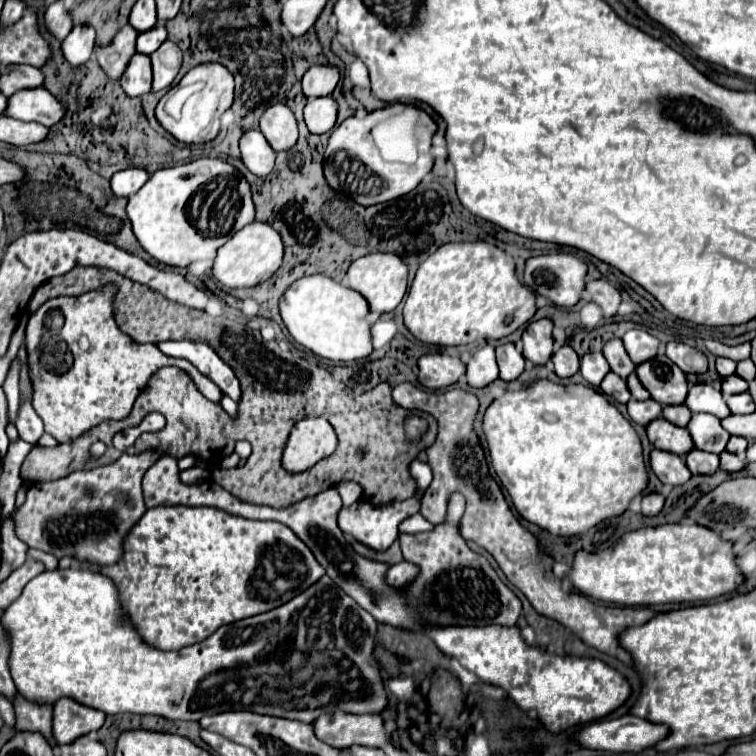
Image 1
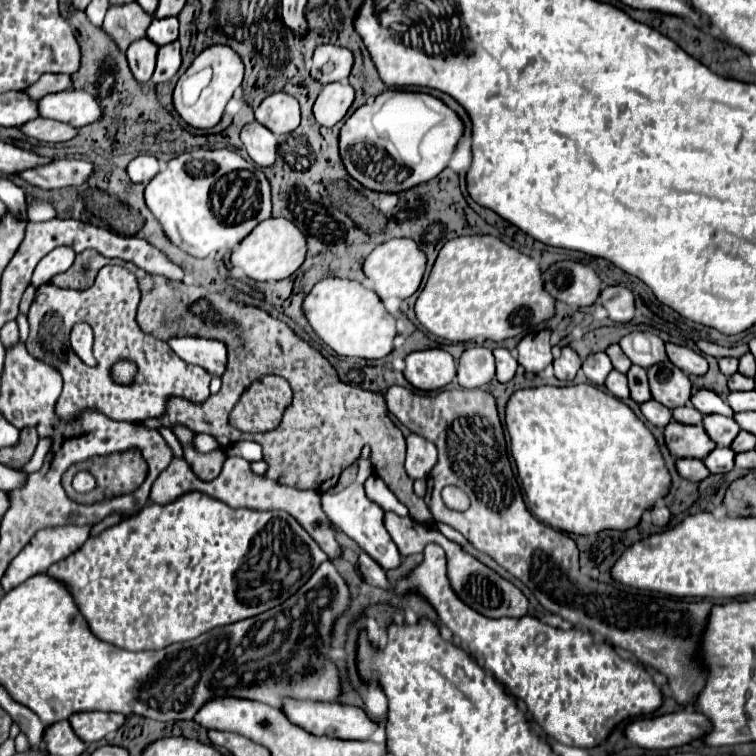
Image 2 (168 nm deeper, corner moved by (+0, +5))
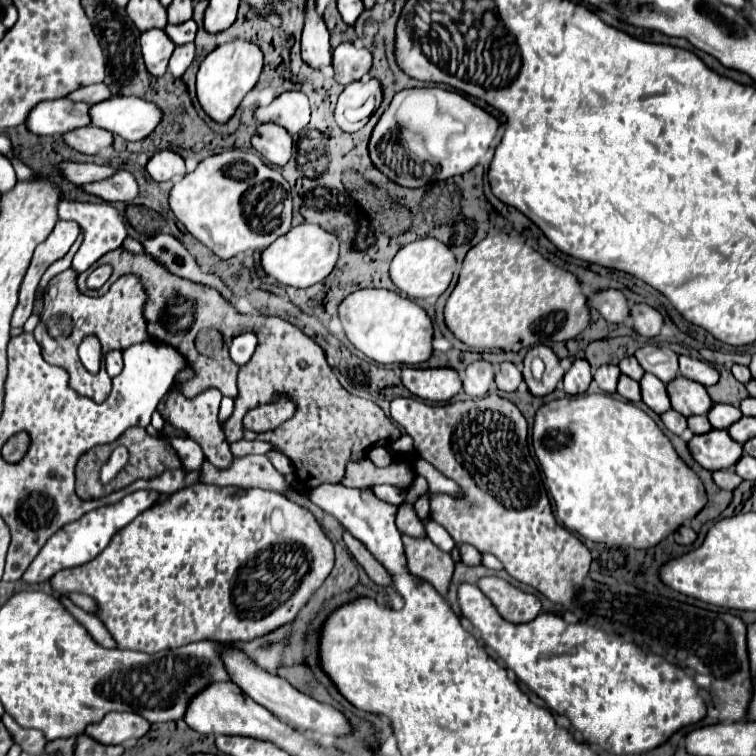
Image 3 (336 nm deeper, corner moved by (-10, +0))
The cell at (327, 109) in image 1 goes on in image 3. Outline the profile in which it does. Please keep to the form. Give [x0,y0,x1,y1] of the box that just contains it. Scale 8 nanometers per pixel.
[336,77,382,133]

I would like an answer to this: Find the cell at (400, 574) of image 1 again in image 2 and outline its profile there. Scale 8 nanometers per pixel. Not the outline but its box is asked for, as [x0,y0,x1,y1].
[358,546,662,748]

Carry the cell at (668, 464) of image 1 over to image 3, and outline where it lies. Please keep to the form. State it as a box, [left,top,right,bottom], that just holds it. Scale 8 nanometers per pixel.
[712,469,744,491]

